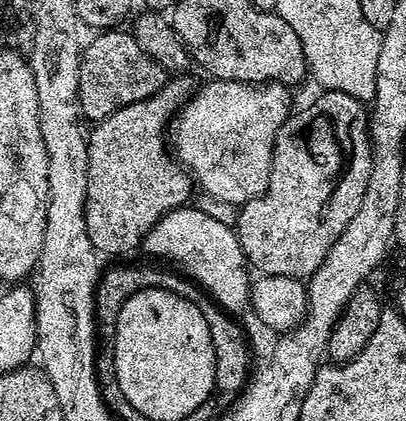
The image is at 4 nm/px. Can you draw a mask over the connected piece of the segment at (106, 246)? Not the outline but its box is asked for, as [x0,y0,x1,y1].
[85,74,197,258]

